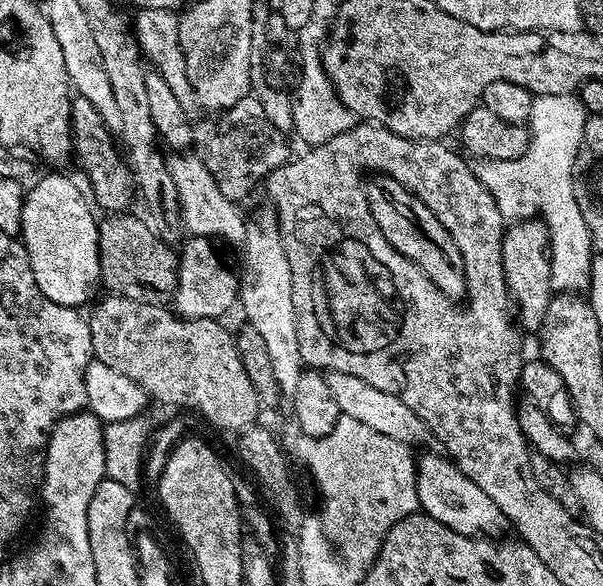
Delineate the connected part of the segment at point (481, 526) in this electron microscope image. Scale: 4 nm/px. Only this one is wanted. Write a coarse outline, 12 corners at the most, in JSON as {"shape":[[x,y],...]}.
{"shape":[[444,454],[417,464],[417,506],[460,535],[497,537],[499,505]]}

